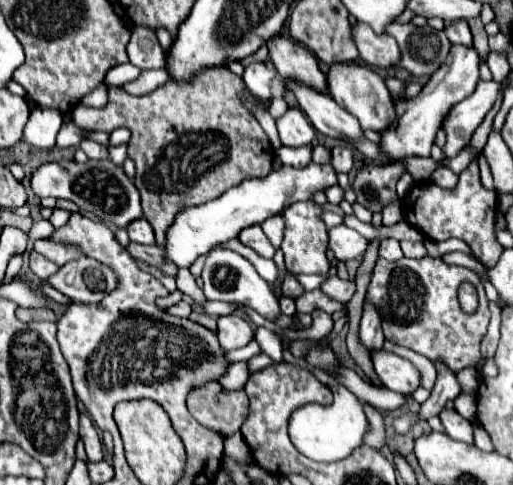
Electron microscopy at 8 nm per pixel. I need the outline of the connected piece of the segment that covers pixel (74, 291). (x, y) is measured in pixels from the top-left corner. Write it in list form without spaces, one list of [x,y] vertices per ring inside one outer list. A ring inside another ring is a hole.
[[[78,257],[76,261],[66,263],[48,281],[78,303],[102,301],[116,287],[116,275],[90,257]]]

